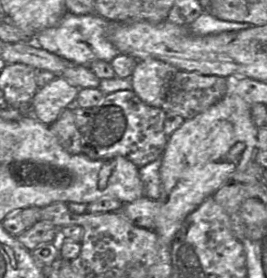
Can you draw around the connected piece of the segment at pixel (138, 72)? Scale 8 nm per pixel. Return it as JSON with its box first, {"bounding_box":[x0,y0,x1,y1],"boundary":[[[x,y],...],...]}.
{"bounding_box":[130,60,178,108],"boundary":[[[137,60],[130,76],[134,93],[147,105],[164,108],[169,83],[178,70],[160,60]]]}

